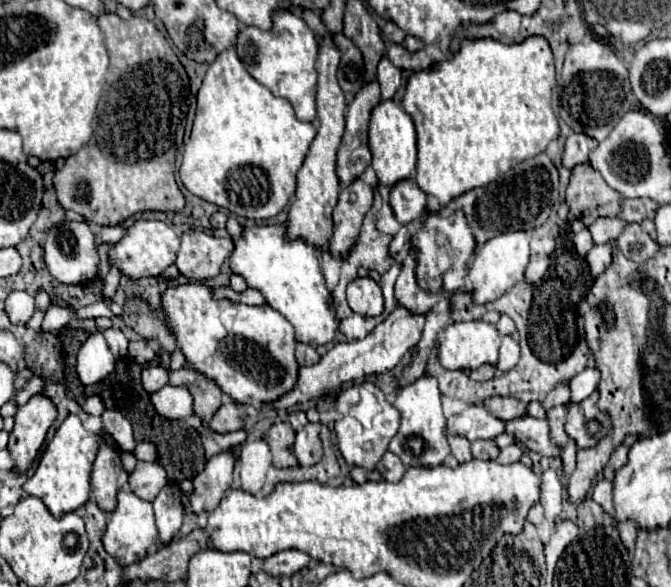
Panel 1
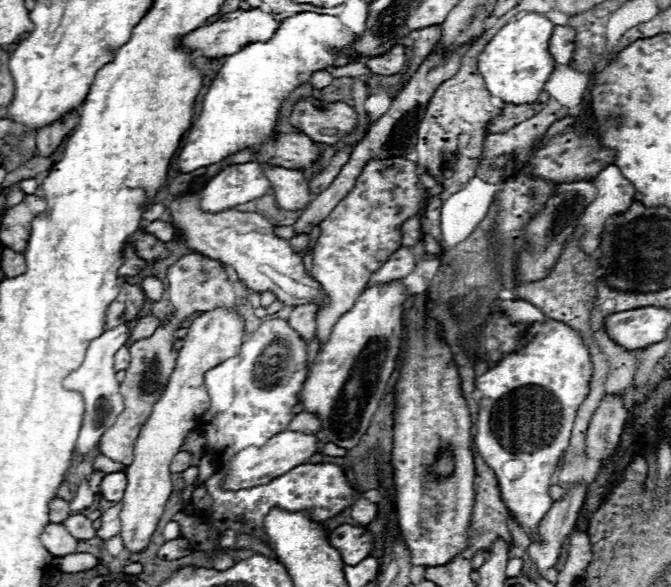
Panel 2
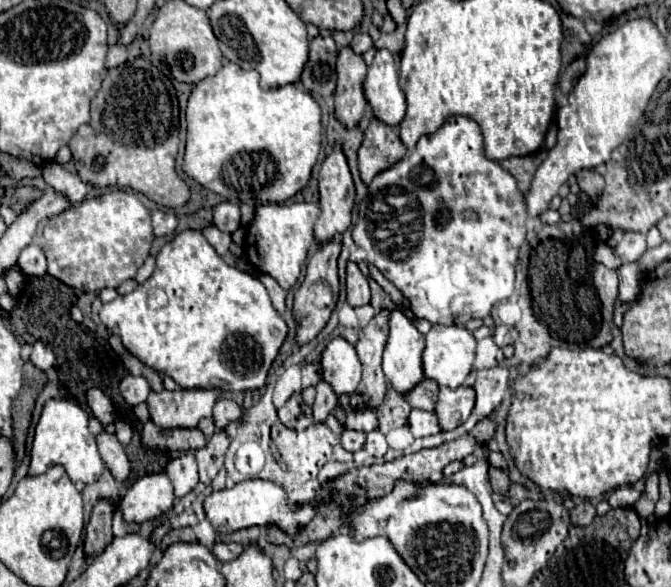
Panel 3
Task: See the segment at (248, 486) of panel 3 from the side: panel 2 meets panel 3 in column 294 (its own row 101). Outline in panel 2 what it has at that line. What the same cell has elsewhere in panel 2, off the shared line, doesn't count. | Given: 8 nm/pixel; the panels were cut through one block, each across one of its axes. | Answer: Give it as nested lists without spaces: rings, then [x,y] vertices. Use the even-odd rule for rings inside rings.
[[[530,12],[520,20],[502,26],[496,36],[486,44],[478,58],[478,70],[484,78],[488,92],[508,104],[532,104],[542,92],[548,76],[554,72],[554,58],[548,52],[548,42],[554,24],[542,14]]]

